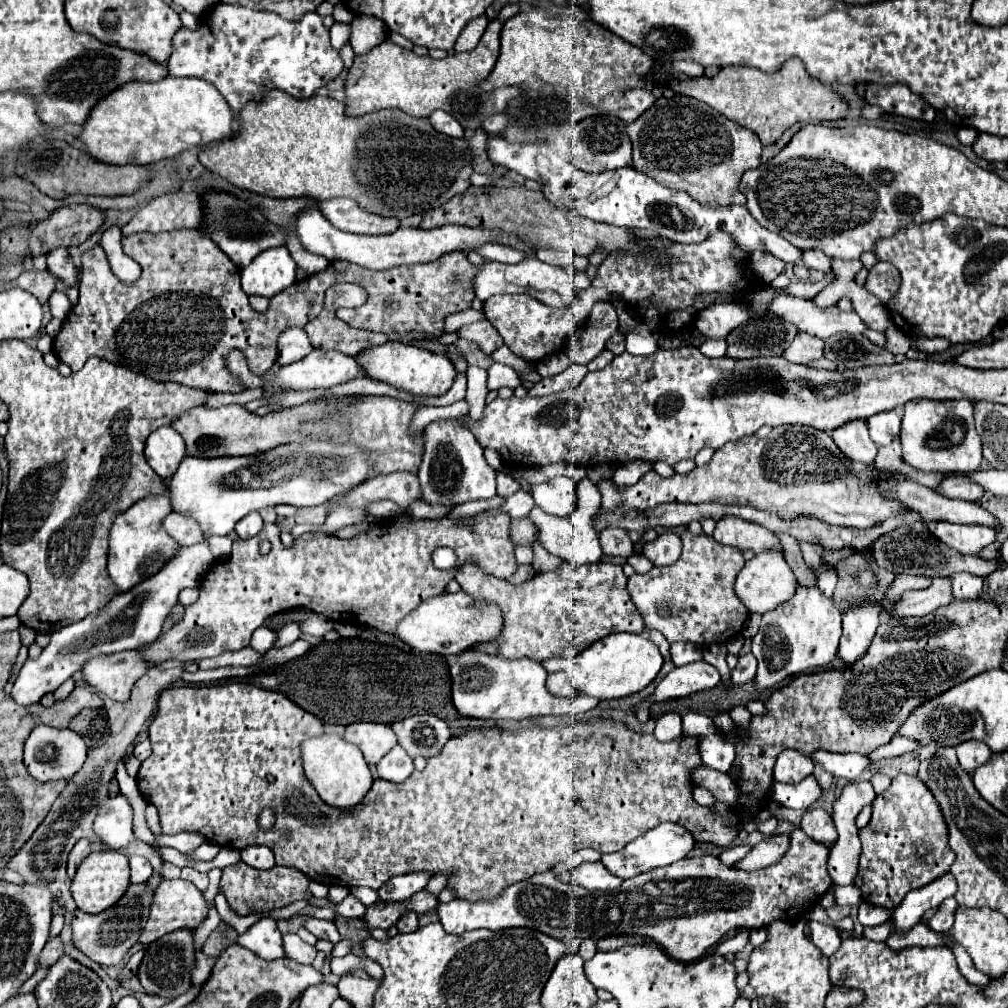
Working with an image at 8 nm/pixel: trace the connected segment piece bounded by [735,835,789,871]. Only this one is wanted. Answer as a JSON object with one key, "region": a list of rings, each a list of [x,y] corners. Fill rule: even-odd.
{"region":[[[771,835],[771,837],[765,837],[735,867],[741,867],[745,871],[755,871],[755,869],[763,869],[763,867],[775,865],[785,855],[787,849],[789,849],[789,835]]]}

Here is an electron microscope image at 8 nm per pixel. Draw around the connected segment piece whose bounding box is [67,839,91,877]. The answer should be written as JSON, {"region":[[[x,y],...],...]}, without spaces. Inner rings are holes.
{"region":[[[79,839],[79,841],[75,843],[75,847],[71,849],[71,853],[69,853],[69,863],[67,863],[67,875],[69,875],[69,877],[75,875],[77,867],[81,865],[81,861],[83,861],[89,853],[91,853],[91,843],[89,843],[87,839]]]}

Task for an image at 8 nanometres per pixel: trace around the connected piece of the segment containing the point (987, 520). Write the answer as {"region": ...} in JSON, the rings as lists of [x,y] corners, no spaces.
{"region":[[[915,481],[901,483],[897,487],[901,501],[915,509],[925,521],[951,521],[951,523],[977,523],[999,529],[999,519],[993,517],[989,511],[979,507],[977,503],[949,499],[941,493],[933,491],[931,487],[919,485]]]}

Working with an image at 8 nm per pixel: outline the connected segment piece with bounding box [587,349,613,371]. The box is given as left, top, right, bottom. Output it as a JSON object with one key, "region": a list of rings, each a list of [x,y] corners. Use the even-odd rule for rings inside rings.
{"region":[[[605,349],[605,351],[601,351],[601,353],[587,365],[587,369],[589,369],[589,371],[597,371],[597,369],[605,367],[607,363],[611,363],[611,359],[613,359],[613,353],[611,353],[609,349]]]}

